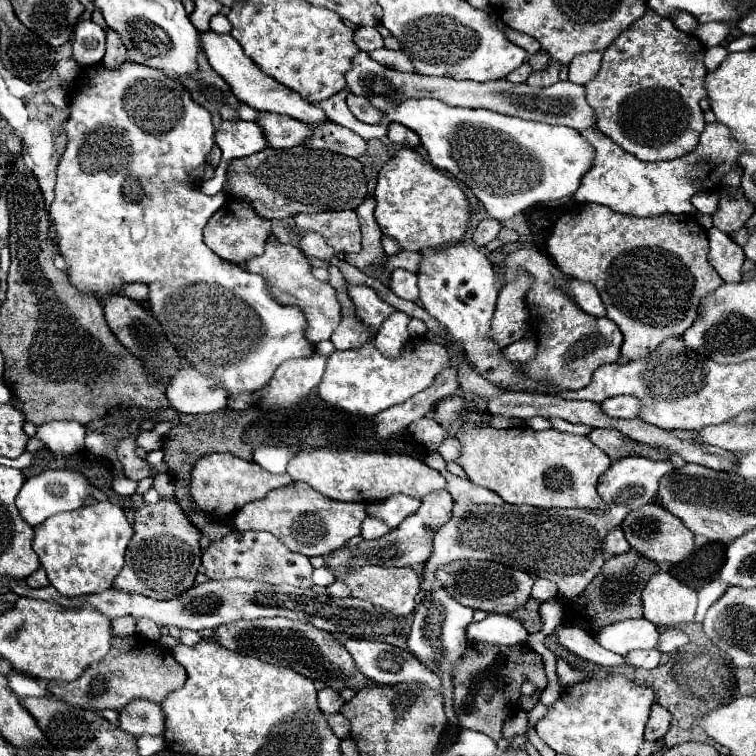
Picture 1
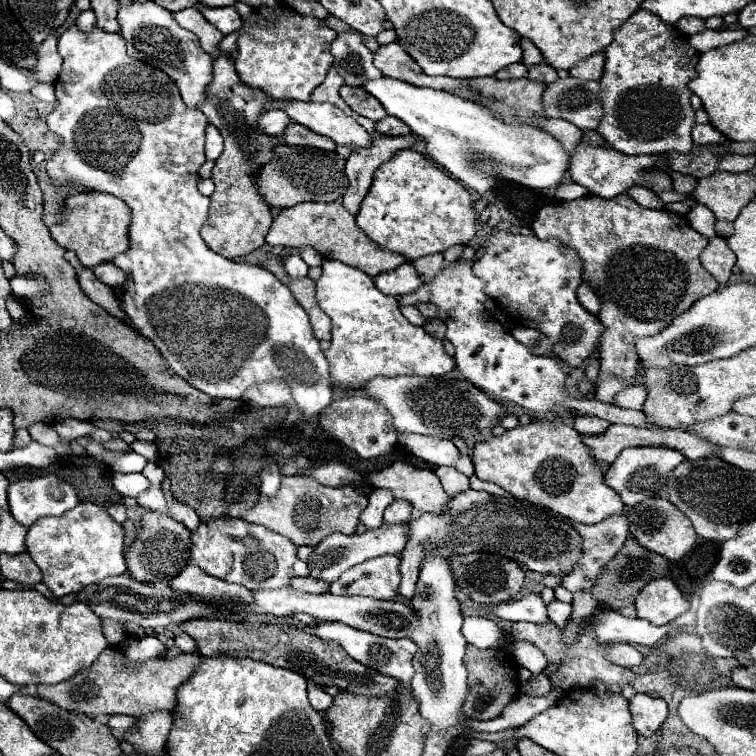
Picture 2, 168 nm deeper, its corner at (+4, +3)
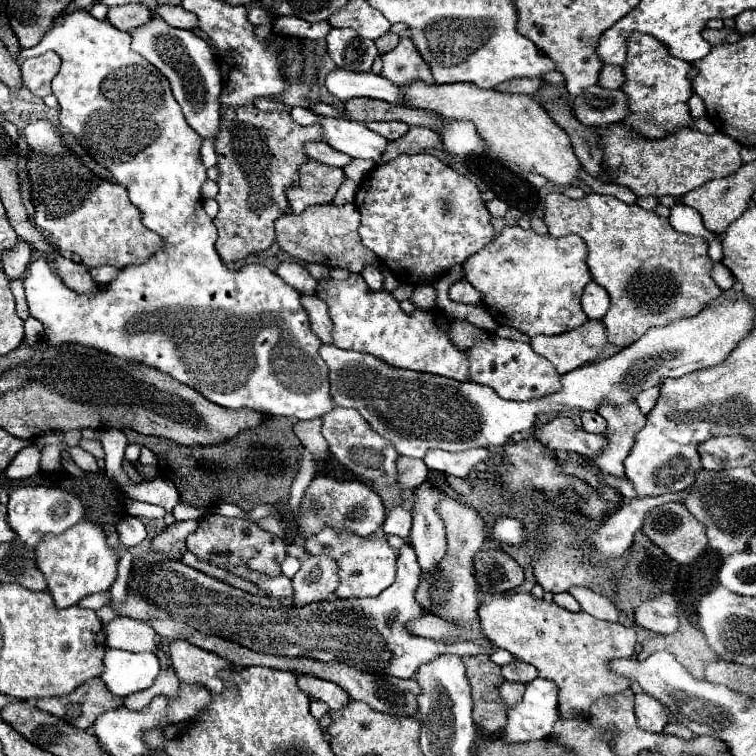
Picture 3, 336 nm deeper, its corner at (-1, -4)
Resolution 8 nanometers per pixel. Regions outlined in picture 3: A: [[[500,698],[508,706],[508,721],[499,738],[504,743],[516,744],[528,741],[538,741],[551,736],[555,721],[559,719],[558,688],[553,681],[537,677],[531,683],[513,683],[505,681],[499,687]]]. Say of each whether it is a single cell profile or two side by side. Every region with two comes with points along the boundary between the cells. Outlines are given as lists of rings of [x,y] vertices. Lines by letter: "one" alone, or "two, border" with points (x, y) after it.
A: two, border (526, 685), (521, 698), (512, 707), (508, 708)

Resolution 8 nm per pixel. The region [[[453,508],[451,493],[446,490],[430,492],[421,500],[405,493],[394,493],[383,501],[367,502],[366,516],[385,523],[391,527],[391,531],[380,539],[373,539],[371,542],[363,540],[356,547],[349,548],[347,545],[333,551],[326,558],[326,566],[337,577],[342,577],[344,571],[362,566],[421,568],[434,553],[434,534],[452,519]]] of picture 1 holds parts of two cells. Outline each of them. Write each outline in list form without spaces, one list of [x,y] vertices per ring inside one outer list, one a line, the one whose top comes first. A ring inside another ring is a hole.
[[[446,490],[430,492],[421,499],[419,509],[408,515],[398,527],[391,529],[380,539],[373,539],[371,542],[363,540],[356,547],[349,548],[347,545],[333,551],[326,558],[326,566],[337,577],[342,577],[344,571],[362,566],[421,568],[434,553],[434,534],[438,528],[446,526],[452,519],[453,508],[451,493]]]
[[[394,493],[394,495],[383,499],[383,501],[367,502],[366,516],[378,519],[391,529],[394,529],[408,517],[415,513],[421,505],[421,500],[405,493]]]

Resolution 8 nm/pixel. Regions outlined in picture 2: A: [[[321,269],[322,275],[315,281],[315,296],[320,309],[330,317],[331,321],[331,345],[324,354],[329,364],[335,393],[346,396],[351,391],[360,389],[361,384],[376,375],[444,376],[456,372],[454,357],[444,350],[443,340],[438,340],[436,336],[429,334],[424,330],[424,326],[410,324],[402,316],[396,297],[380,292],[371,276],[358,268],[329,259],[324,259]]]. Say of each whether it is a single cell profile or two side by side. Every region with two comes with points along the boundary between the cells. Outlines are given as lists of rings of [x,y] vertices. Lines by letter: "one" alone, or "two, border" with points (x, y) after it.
A: one

